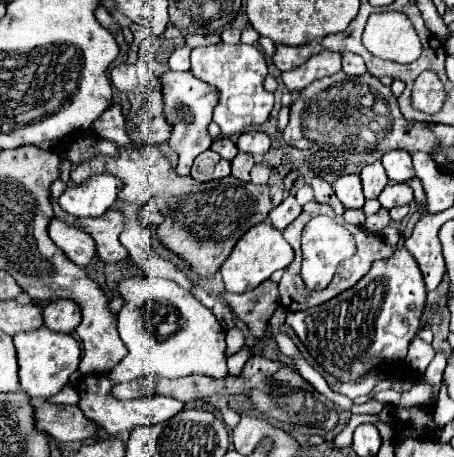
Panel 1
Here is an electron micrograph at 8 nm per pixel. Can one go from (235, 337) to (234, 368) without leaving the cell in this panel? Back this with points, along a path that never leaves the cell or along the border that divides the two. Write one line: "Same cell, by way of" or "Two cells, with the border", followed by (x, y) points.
Two cells, with the border (226, 357), (231, 356), (231, 354), (234, 354), (235, 352), (238, 352), (244, 346)

